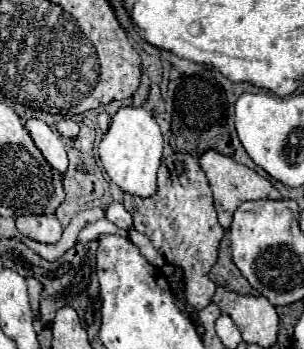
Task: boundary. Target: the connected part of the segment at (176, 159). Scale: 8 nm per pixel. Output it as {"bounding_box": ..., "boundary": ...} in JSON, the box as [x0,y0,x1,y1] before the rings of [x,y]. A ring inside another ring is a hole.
{"bounding_box":[123,153,223,311],"boundary":[[[173,153],[169,157],[163,159],[159,173],[157,173],[157,183],[159,189],[155,195],[143,199],[131,193],[125,193],[123,205],[125,209],[131,213],[133,217],[133,229],[137,229],[139,233],[143,233],[145,237],[149,237],[149,241],[153,243],[153,247],[169,261],[175,265],[181,265],[185,271],[185,297],[187,303],[191,307],[195,307],[197,311],[207,307],[215,295],[215,283],[207,277],[211,265],[217,261],[217,249],[219,249],[219,241],[223,239],[223,227],[217,221],[217,213],[213,207],[213,195],[209,186],[209,181],[205,177],[205,173],[201,171],[197,159],[193,155],[187,153]]]}

